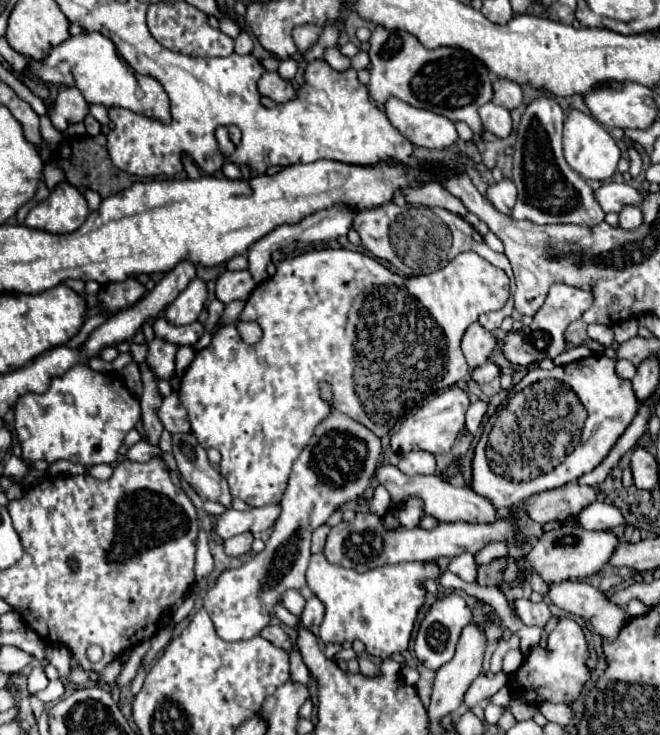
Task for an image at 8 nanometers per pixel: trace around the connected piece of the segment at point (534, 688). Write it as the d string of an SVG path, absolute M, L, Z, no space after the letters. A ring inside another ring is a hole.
M561 619L557 627L547 635L545 649L541 645L535 645L529 649L529 653L525 653L523 663L511 675L507 687L517 701L527 705L541 705L545 701L573 703L581 695L583 685L591 679L591 667L587 665L587 659L589 649L583 629L573 619ZM545 651L551 651L551 657L547 657Z

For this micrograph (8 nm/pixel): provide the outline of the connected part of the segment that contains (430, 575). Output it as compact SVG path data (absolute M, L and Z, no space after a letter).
M323 553L311 555L307 569L307 585L325 605L325 619L319 627L323 643L363 641L367 653L387 659L393 653L403 653L409 645L417 613L425 603L423 581L439 579L441 571L435 561L429 563L401 563L371 569L367 573L349 573L339 565L331 565Z

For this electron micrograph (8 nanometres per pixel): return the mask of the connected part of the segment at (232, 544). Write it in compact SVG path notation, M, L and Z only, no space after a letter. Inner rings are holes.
M251 533L235 535L235 537L225 541L225 553L229 557L243 557L243 555L247 555L251 551L251 543L253 543L253 535Z

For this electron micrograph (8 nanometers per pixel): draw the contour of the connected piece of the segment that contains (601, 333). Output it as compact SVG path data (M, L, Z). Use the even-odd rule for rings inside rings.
M593 323L593 325L589 325L587 335L591 339L599 341L603 347L609 347L613 343L613 329L609 325L597 325L597 323Z

